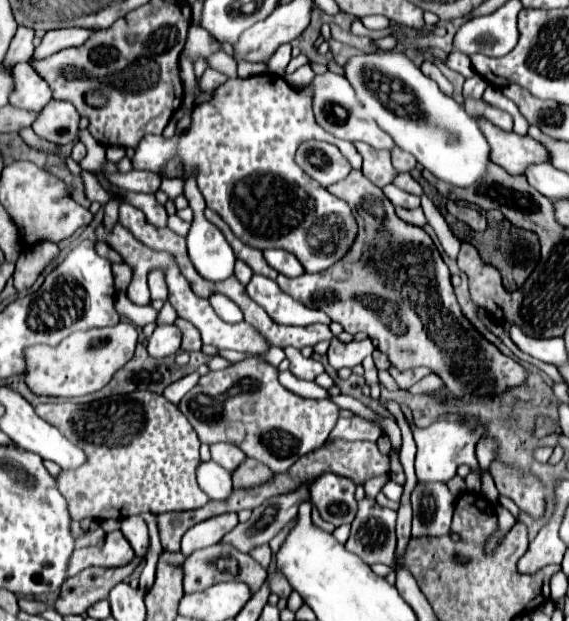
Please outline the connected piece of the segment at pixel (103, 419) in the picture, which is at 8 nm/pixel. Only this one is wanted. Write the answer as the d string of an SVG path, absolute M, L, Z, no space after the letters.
M133 391L131 395L115 395L101 401L91 401L87 405L65 403L45 403L37 405L35 413L41 413L41 419L51 421L63 437L71 443L81 445L87 453L87 461L79 469L61 469L55 477L57 487L67 499L67 507L73 521L83 521L87 517L105 521L105 519L125 519L139 513L169 513L169 511L191 511L203 507L209 497L199 489L195 479L195 469L199 465L199 439L185 415L169 403L163 395L151 391Z

